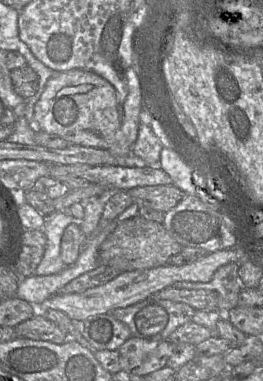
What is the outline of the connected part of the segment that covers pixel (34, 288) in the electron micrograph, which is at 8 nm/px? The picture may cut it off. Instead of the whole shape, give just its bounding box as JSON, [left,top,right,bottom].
[16,262,76,309]

